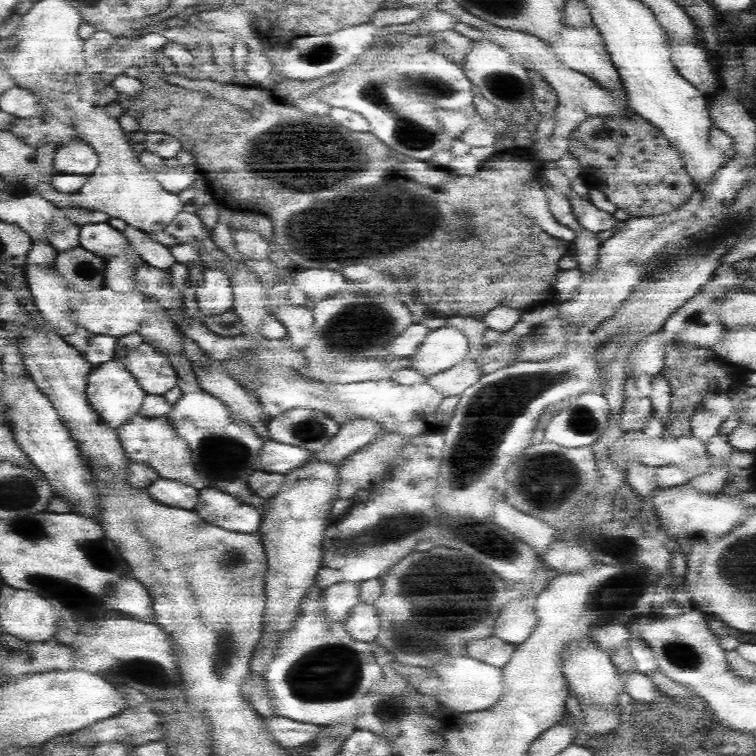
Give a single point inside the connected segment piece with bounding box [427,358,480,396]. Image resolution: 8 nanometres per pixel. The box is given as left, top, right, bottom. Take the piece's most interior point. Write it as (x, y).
(454, 381)

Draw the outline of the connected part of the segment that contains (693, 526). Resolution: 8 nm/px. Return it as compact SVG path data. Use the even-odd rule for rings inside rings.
M671 488L671 493L665 492L665 490L660 489L658 498L654 498L654 504L656 504L656 510L658 510L658 515L660 516L660 522L665 526L668 534L671 538L680 538L684 536L684 530L694 530L692 534L686 534L686 536L692 536L692 538L704 538L706 534L726 534L732 530L734 524L738 524L744 516L744 506L738 504L738 502L732 502L730 496L722 496L722 494L714 494L714 496L704 496L704 494L698 494L697 492L684 492L681 494L678 490Z

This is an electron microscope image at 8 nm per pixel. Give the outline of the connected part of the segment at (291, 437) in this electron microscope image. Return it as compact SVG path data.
M292 408L268 426L270 438L309 451L320 450L332 440L341 425L319 410Z

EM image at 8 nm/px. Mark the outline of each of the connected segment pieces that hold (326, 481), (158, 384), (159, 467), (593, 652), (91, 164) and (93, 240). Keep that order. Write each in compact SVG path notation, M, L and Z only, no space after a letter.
M310 462L290 469L276 494L262 508L258 532L268 562L266 573L266 612L294 614L298 600L316 582L323 560L322 540L328 527L328 516L340 486L339 467L330 462Z
M130 352L126 363L147 393L164 395L177 385L177 372L162 352Z
M138 412L117 426L120 442L126 454L136 462L144 462L160 474L161 478L181 481L184 484L204 488L208 484L206 478L198 478L192 451L187 440L176 434L174 427L166 416L147 417Z
M588 648L578 652L576 656L564 660L562 670L570 680L575 696L582 701L590 696L600 702L612 702L622 692L616 680L618 670L612 666L604 648Z
M73 141L56 148L53 164L60 173L90 175L98 168L98 154L90 145Z
M108 222L81 225L79 244L108 260L119 258L135 264L141 261L128 235Z

